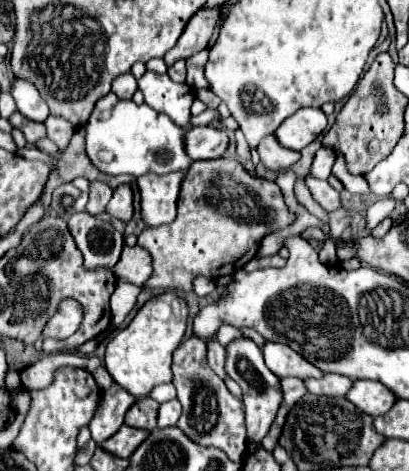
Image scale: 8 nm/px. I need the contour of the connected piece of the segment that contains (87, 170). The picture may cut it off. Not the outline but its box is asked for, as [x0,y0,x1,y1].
[41,127,135,209]

